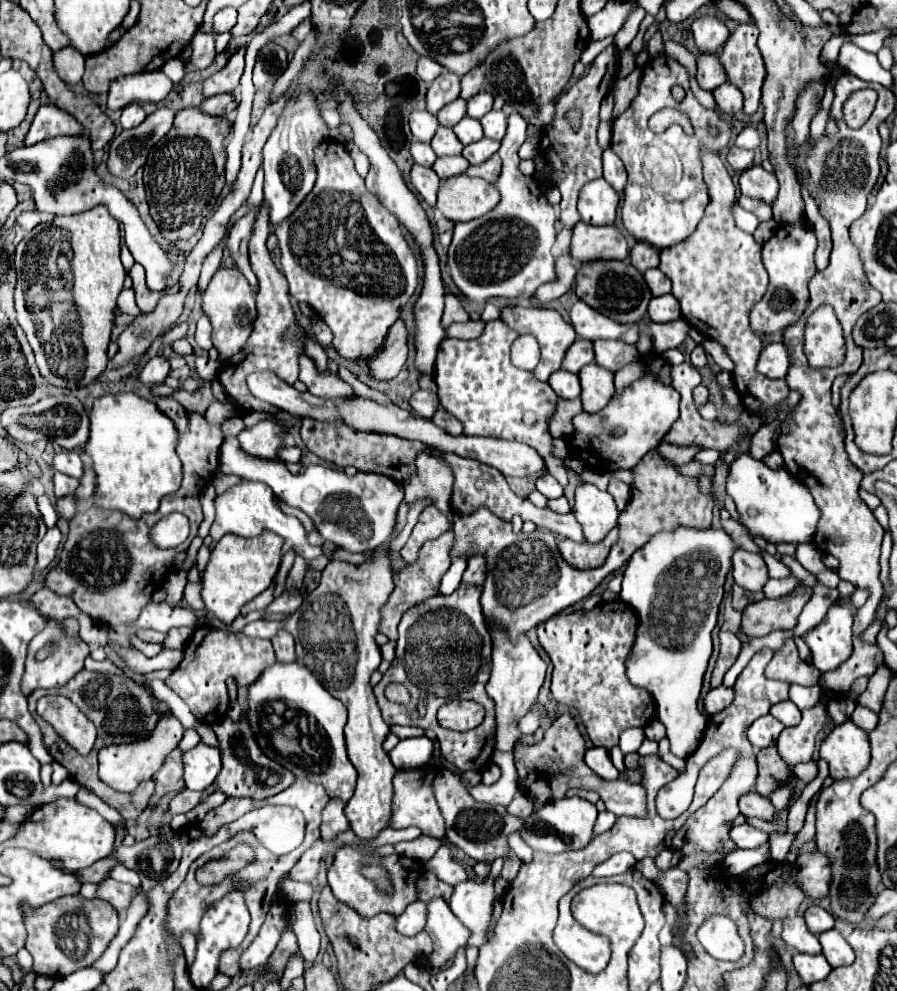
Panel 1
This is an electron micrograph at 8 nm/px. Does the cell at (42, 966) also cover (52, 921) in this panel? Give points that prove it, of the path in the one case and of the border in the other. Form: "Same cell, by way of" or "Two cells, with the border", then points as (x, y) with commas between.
Same cell, by way of (45, 942)

